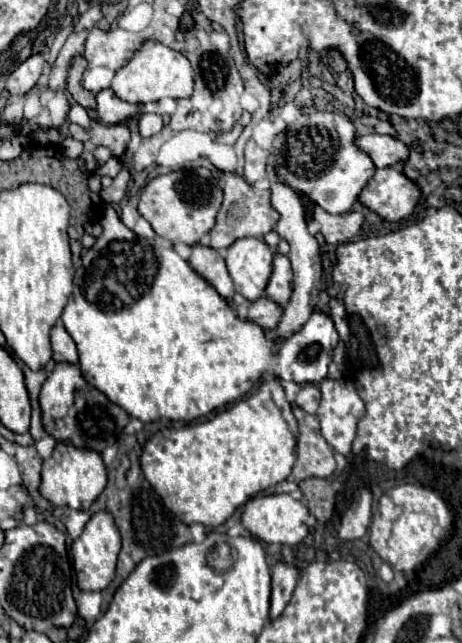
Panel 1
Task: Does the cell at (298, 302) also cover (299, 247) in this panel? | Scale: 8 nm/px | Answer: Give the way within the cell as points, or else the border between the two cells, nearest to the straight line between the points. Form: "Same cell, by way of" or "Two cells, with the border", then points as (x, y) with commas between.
Same cell, by way of (304, 288)

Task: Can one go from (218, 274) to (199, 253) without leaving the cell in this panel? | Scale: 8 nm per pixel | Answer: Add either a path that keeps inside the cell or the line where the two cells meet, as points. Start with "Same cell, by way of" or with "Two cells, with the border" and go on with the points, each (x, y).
Same cell, by way of (209, 264)

